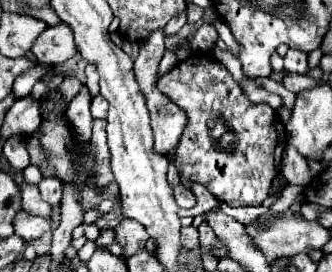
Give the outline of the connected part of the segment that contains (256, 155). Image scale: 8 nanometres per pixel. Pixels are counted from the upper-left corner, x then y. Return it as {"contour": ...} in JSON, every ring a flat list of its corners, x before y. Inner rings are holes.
{"contour":[[193,53,185,61,177,63,169,73,159,77,157,87,187,115,187,127,181,135,175,159,175,165,179,167,183,179,189,183,201,183,209,187,219,201,225,201,233,207,261,205,267,199,271,183,279,173,279,163,287,141,285,129,275,129,275,111,265,103,251,103,243,95,241,87,231,77,231,73,211,55,203,57,203,53]]}

